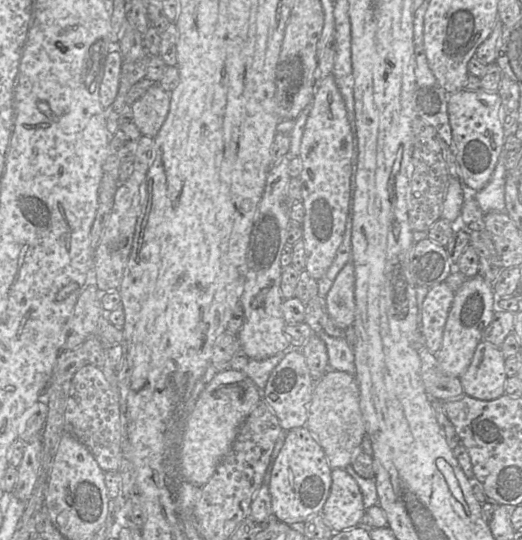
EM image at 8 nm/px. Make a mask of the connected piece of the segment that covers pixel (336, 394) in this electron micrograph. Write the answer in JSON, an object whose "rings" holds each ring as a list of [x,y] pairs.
{"rings":[[[327,370],[314,385],[306,428],[316,438],[332,469],[345,469],[361,451],[366,435],[360,409],[360,389],[354,375]]]}

